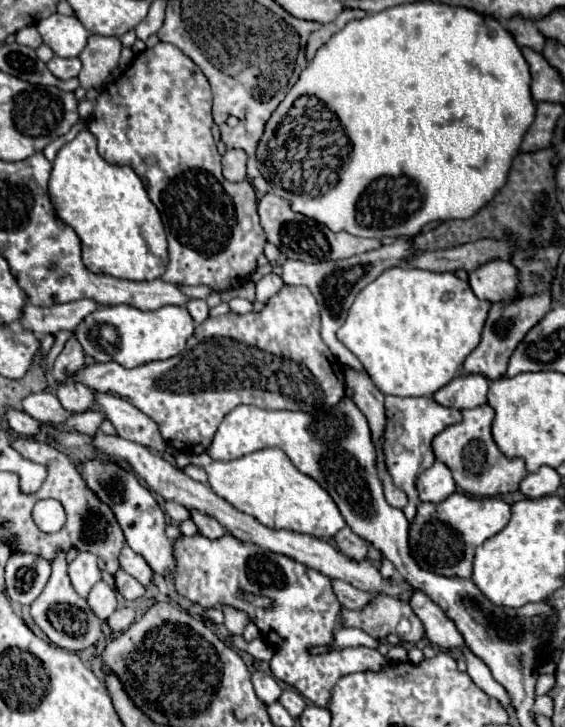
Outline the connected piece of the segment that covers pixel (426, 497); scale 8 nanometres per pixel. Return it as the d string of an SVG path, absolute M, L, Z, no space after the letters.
M436 461L430 469L426 469L418 477L418 491L420 491L422 501L440 503L456 491L456 483L452 479L450 469L446 465L442 465L440 461Z

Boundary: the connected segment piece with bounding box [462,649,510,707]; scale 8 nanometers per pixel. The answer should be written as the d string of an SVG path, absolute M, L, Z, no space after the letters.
M462 649L462 655L464 655L466 665L468 665L466 673L472 677L472 681L474 681L484 693L488 693L490 697L498 699L504 707L510 707L510 697L506 697L506 689L502 689L502 685L498 685L498 681L494 681L494 677L492 677L490 669L486 667L486 663L480 661L480 659L478 659L472 651L468 651L468 649Z

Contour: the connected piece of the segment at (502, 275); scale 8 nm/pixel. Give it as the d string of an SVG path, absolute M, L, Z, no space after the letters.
M488 261L470 273L470 287L478 299L490 303L514 301L520 297L518 269L510 261Z

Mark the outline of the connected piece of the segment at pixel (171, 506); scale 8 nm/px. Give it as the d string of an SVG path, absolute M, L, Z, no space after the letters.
M166 501L166 503L164 503L164 513L166 513L172 521L176 521L176 523L182 523L182 521L190 519L190 511L188 511L184 505L178 505L178 503L174 503L174 501Z

